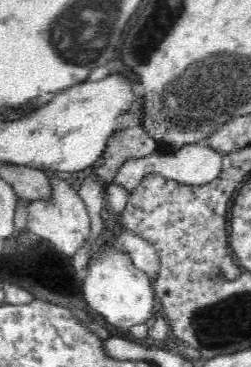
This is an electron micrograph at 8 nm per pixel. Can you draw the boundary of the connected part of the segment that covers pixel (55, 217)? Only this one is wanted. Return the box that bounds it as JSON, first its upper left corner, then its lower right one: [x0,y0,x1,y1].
[27,177,90,257]

